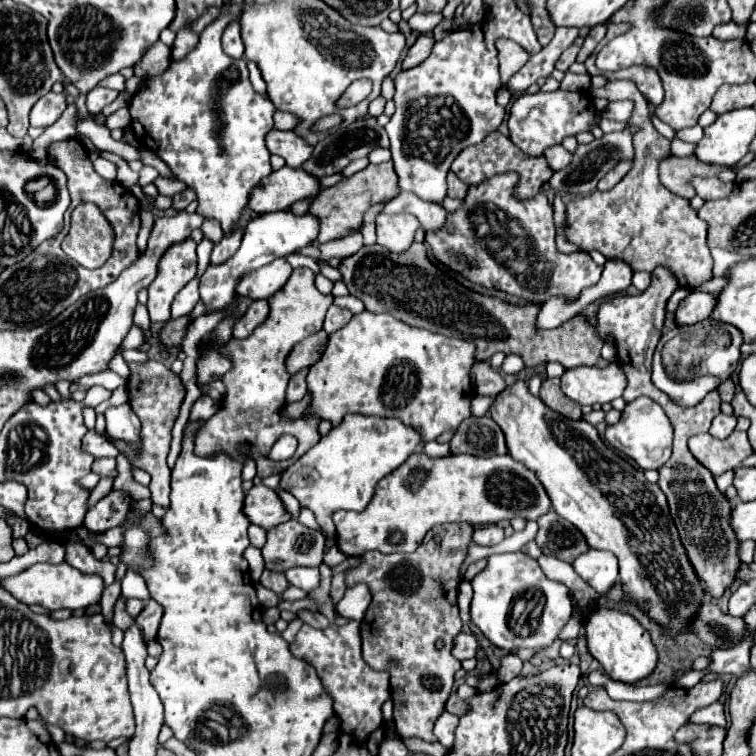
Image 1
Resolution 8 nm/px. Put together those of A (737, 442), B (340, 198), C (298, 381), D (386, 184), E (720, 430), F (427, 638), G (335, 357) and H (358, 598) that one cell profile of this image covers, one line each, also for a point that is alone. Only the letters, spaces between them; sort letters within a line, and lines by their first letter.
A
B D
C
E
F
G
H

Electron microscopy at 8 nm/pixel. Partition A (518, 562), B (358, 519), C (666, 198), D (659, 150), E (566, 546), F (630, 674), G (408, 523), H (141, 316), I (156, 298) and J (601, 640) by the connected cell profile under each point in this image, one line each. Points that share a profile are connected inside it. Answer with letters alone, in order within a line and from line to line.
A
B G
C D
E
F J
H
I

